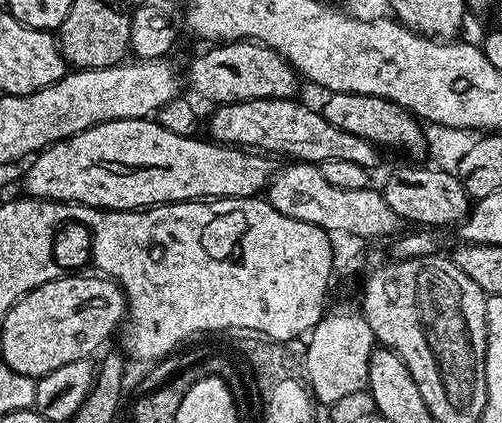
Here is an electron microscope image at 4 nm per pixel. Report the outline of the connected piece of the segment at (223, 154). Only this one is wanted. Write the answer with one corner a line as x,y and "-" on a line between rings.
118,119
98,123
70,139
62,139
58,143
41,149
31,158
28,170
24,173
24,189
29,198
42,201
66,201
74,205
89,205
95,209
111,209
113,211
143,211
154,205
170,205
173,201
198,201
201,199
215,199
217,197
255,197
267,190
268,182
271,181
274,172
273,158
259,151
241,149
238,145
217,145
211,139
200,141
199,136
187,137
186,135
174,135
174,131
166,131
155,119

